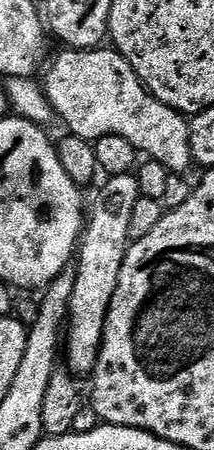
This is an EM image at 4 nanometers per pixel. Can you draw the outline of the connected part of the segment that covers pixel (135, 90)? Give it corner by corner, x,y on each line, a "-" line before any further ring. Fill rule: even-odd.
62,49
53,59
54,56
44,71
44,92
53,114
62,118
71,136
89,141
105,135
124,137
124,141
132,141
137,151
147,151
153,162
164,165
171,173
186,173
192,167
187,116
151,95
119,51

